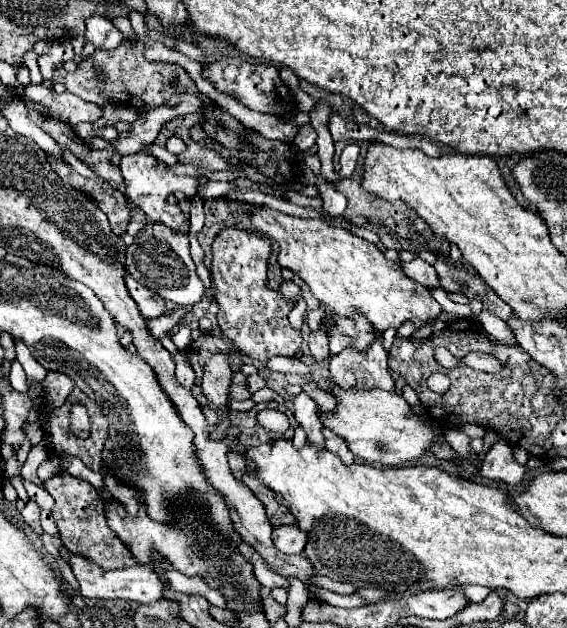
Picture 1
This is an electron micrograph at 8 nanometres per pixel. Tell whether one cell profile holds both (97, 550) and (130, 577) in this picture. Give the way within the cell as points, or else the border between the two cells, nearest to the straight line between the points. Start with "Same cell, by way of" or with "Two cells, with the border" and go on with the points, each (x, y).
Two cells, with the border (71, 554), (85, 556), (86, 558), (92, 560), (92, 562), (99, 564), (102, 567), (102, 570), (105, 571), (121, 571), (121, 569), (137, 565)

